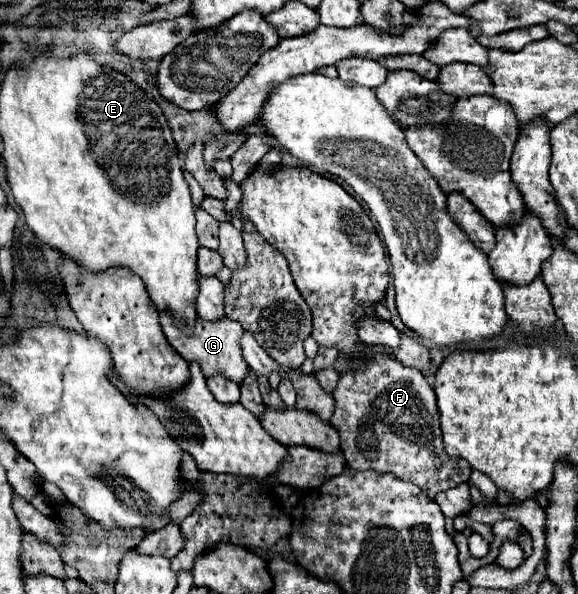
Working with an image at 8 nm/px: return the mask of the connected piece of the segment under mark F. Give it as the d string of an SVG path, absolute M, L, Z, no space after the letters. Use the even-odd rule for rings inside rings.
M371 354L339 374L339 384L333 390L335 412L331 424L341 436L347 464L355 470L393 472L397 478L435 494L467 482L465 478L471 474L469 464L445 452L433 386L421 372L413 368L403 372L405 368L397 370L393 366L401 364L389 354ZM401 418L407 420L407 432L393 430ZM461 472L463 476L459 476Z

